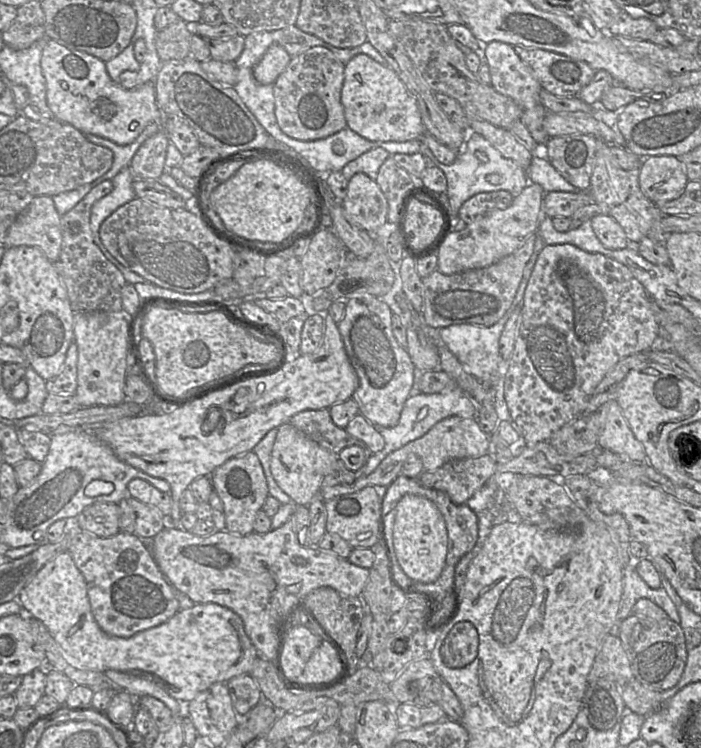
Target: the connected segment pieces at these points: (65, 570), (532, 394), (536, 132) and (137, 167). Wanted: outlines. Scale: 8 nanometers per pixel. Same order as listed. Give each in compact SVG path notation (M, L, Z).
M61 552L49 560L22 589L18 601L23 609L46 626L74 666L89 671L105 673L117 670L149 677L164 687L171 697L184 703L189 703L215 683L226 683L234 677L249 675L254 661L260 656L245 632L241 617L214 603L180 609L166 622L129 638L105 633L92 614L85 578L68 552Z
M570 244L546 245L541 250L525 289L521 315L522 321L519 327L519 333L511 357L507 360L508 368L503 381L503 393L506 415L522 436L525 445L549 441L552 435L563 426L584 415L595 387L599 385L606 374L621 359L633 354L652 350L657 344L657 340L663 334L663 329L655 318L650 296L627 267L604 255L588 253Z
M492 41L487 43L485 49L489 72L491 76L491 86L502 95L513 99L522 109L521 122L528 128L532 137L540 145L544 145L550 136L543 127L543 122L549 112L540 101L540 92L543 90L541 84L534 76L531 68L526 65L516 54L514 46Z
M160 129L141 144L126 168L132 171L135 179L158 180L166 171L168 145L168 138Z

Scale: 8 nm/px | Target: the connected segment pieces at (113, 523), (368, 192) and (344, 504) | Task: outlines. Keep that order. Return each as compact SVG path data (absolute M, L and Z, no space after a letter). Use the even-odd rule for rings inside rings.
M97 502L85 508L76 521L80 530L109 538L120 531L120 508L116 503Z
M357 173L348 180L347 194L342 200L342 207L351 223L356 223L369 233L375 233L387 222L387 199L375 180L363 173Z
M371 485L357 492L324 501L327 511L327 532L339 535L353 548L372 549L383 536L382 501L385 492L386 488Z

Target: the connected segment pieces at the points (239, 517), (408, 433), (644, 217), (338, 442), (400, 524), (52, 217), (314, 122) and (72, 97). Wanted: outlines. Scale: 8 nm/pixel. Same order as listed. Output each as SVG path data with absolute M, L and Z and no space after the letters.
M250 451L232 457L218 466L209 477L214 491L223 503L226 530L235 535L252 533L256 514L262 510L265 500L270 495L264 469L258 456Z
M455 388L446 393L426 394L419 390L415 391L406 401L401 412L399 422L394 427L375 426L385 440L383 450L371 453L366 464L358 471L355 471L355 478L372 473L381 461L391 452L400 449L411 441L424 436L436 423L451 417L472 418L478 406L460 389Z
M598 140L589 193L592 201L600 206L602 215L612 217L622 227L630 243L650 239L665 244L670 235L664 234L661 229L661 220L665 215L642 193L639 186L639 169L623 170L614 165L610 157L610 146L603 140Z
M328 409L304 410L294 415L289 422L321 447L336 454L350 446L367 449L364 442L335 425Z
M404 495L395 507L392 538L397 561L408 577L425 584L439 579L446 565L448 534L444 516L432 501Z
M35 196L8 228L4 245L37 247L55 262L61 252L62 229L52 197Z
M316 46L292 57L286 69L273 83L275 117L289 137L313 141L331 136L347 127L341 91L345 64L327 48Z
M48 39L42 50L41 68L51 116L74 126L83 134L97 135L125 146L133 143L149 124L160 124L155 82L126 89L110 78L104 61L53 39Z

